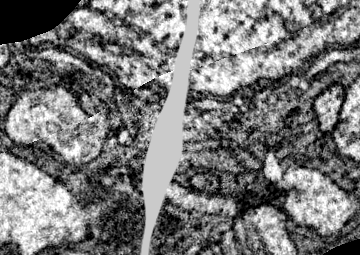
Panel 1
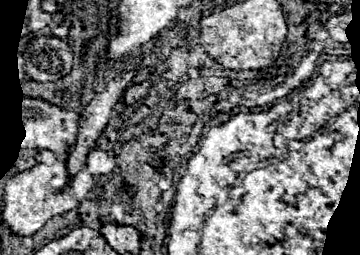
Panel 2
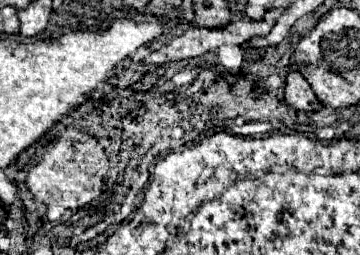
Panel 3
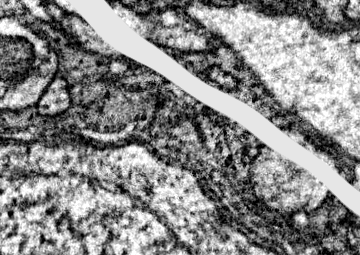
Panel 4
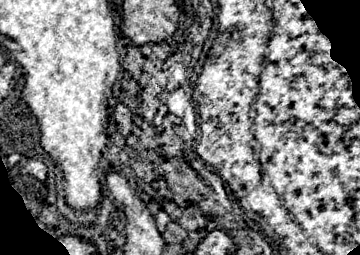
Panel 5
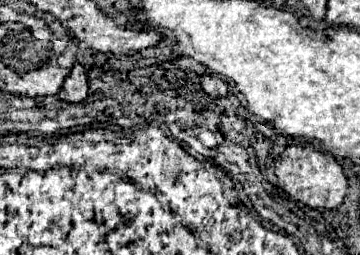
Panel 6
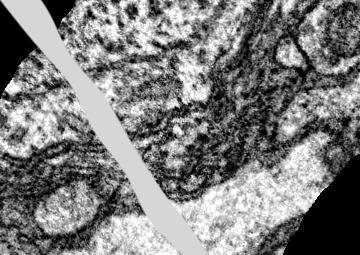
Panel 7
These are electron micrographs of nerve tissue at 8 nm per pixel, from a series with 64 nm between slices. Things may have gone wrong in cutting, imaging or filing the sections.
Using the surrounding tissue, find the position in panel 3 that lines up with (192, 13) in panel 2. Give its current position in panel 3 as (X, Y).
(65, 115)

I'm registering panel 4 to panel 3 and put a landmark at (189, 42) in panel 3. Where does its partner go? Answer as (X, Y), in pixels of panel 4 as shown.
(177, 33)

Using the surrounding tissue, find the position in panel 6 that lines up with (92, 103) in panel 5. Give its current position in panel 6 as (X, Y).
(242, 67)

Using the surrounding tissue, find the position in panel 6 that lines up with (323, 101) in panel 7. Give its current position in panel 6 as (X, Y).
(81, 24)

